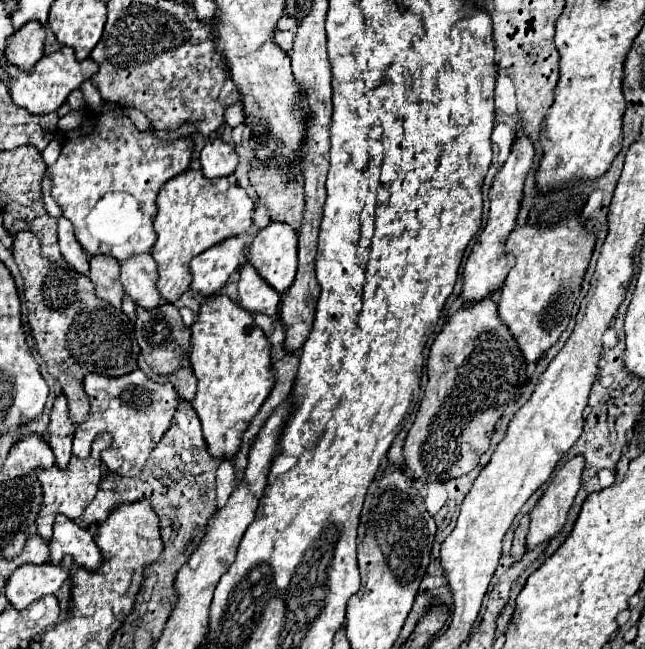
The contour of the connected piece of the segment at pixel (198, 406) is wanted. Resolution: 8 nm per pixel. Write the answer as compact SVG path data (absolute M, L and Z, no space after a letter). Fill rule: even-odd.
M213 295L201 305L199 319L191 327L191 333L189 359L197 377L193 409L201 419L209 455L217 459L233 459L239 451L243 431L275 385L271 345L267 347L269 341L255 325L253 315L225 295Z

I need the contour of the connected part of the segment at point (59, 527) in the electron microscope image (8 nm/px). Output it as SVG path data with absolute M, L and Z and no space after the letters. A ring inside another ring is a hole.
M59 515L53 525L53 537L49 541L49 563L59 565L65 555L71 555L79 567L95 571L101 563L101 551L89 533L75 521Z

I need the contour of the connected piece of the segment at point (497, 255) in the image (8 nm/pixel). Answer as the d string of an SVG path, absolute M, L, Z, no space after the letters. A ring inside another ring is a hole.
M519 135L511 147L511 153L509 153L505 165L501 167L501 171L493 179L493 185L489 191L491 207L489 207L489 215L487 215L487 225L479 233L479 237L473 245L473 251L467 259L465 271L463 271L463 293L461 293L461 297L465 303L481 301L483 297L487 297L495 289L499 289L501 283L505 281L511 265L513 265L513 257L505 251L505 241L507 241L511 229L515 227L521 197L523 197L523 183L525 183L527 173L533 167L533 157L535 157L535 147L533 147L531 139L527 135Z

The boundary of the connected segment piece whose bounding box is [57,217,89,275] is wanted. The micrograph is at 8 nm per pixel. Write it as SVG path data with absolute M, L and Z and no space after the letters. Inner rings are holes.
M65 217L59 219L59 247L61 247L61 253L63 257L83 275L89 273L89 255L83 251L83 247L79 245L79 241L75 239L75 231L73 231L73 225L71 221L67 221Z

